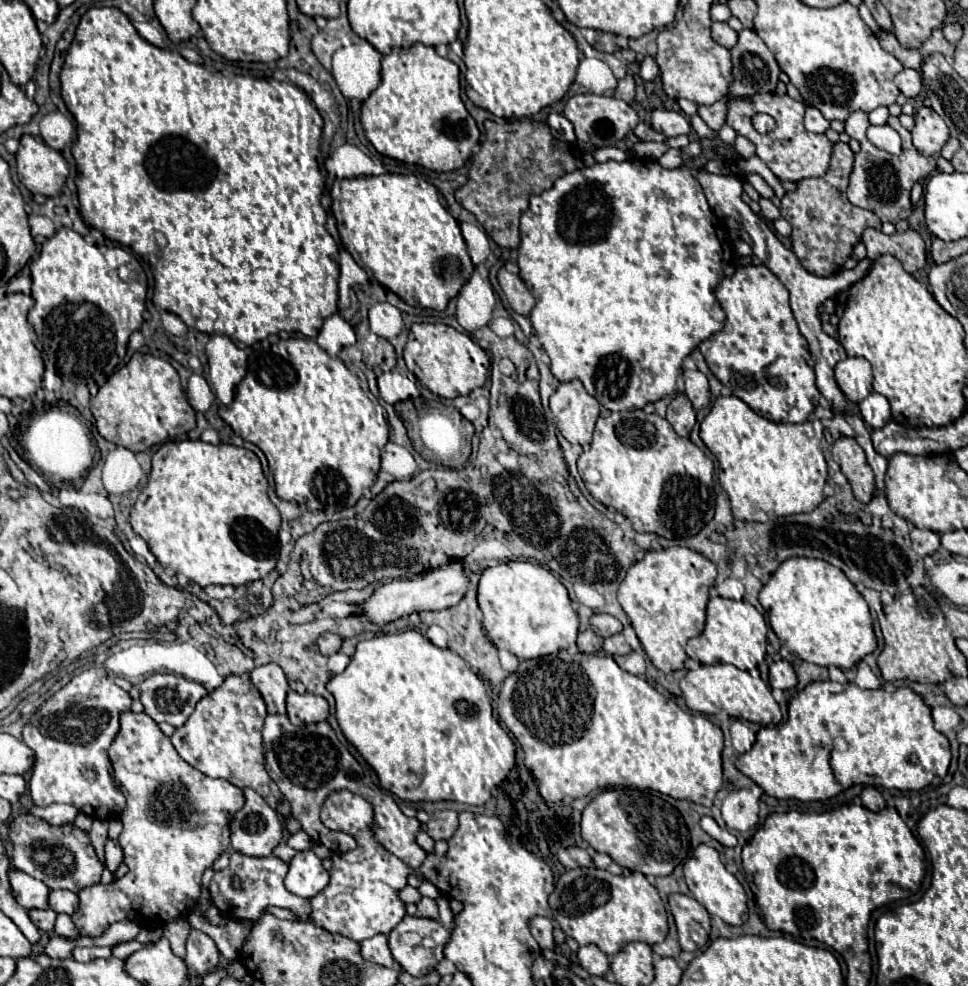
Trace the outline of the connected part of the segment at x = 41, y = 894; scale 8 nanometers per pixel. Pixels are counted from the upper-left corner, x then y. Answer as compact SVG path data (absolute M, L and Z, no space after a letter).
M10 870L10 884L14 890L14 898L18 904L22 904L24 908L32 910L32 908L48 908L48 894L50 888L40 882L34 880L32 876L20 872L20 870Z

